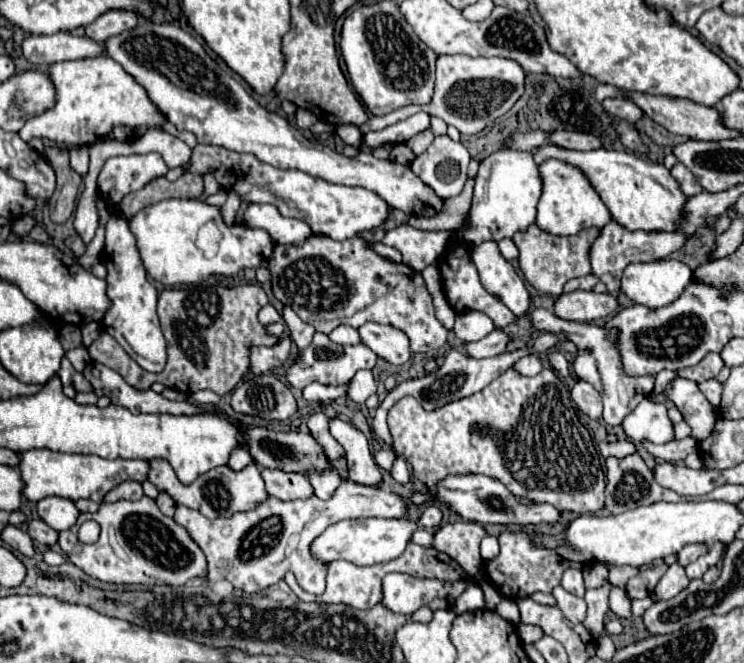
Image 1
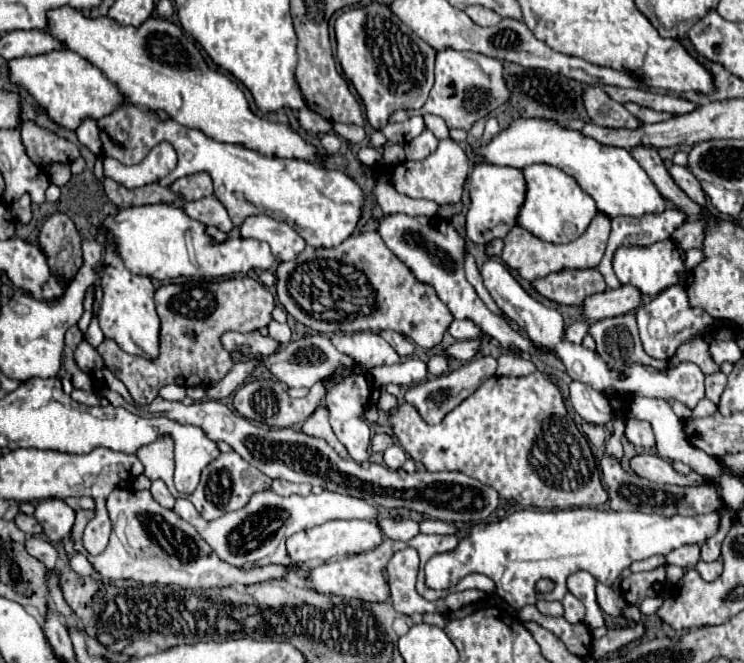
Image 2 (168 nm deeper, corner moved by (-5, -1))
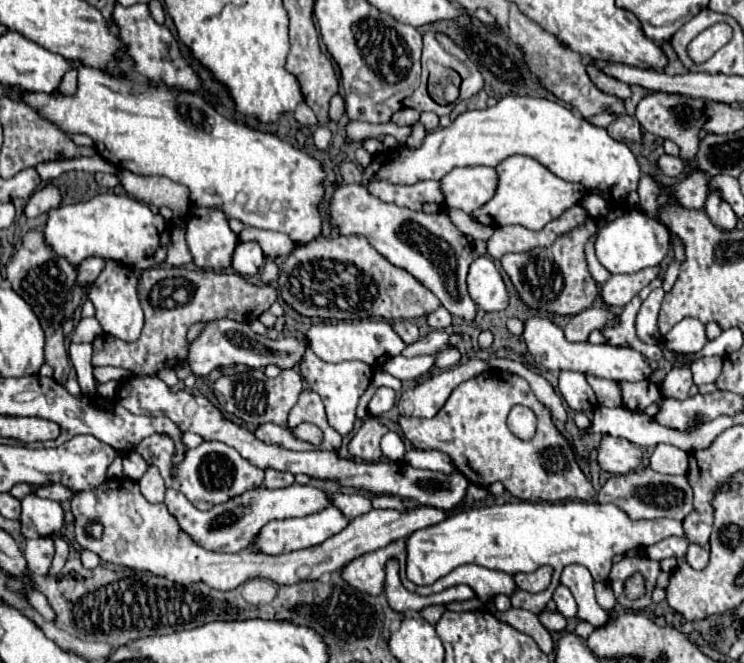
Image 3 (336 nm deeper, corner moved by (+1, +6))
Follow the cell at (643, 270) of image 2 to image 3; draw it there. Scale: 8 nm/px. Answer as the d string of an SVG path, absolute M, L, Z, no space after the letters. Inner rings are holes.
M631 210L623 216L617 216L611 222L605 222L597 230L595 238L595 254L597 260L611 274L633 274L647 266L657 266L669 252L669 230L659 222L643 214L641 210Z

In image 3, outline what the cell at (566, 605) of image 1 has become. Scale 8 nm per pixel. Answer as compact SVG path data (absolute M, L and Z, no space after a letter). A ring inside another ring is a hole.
M559 586L553 594L553 600L557 604L557 610L565 616L565 618L573 618L577 614L577 604L575 604L575 598L571 594L571 590L567 586Z

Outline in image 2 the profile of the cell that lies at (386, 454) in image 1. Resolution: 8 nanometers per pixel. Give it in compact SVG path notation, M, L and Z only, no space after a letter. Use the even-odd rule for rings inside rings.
M391 445L391 447L387 447L387 449L383 451L383 461L385 461L385 465L387 465L389 469L397 471L397 469L401 469L401 465L403 465L403 461L405 461L405 451L403 451L399 445Z

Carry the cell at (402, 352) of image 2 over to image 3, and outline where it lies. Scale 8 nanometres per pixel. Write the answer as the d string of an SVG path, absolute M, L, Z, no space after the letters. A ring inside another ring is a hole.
M397 320L397 322L393 322L393 328L403 338L405 344L413 344L419 340L419 328L411 320Z

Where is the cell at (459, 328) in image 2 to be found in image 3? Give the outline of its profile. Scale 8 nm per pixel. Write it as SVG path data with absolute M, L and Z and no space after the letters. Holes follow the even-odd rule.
M439 306L435 312L427 314L425 318L427 318L427 324L429 324L433 330L445 330L447 326L451 326L451 314L449 314L443 306Z

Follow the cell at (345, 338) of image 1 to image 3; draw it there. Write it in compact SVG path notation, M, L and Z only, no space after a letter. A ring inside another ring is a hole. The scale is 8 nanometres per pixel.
M369 320L369 322L337 322L337 324L315 324L305 332L305 340L309 348L323 362L345 362L345 360L361 360L373 368L383 366L389 358L401 354L405 342L393 330L393 326L385 320Z

